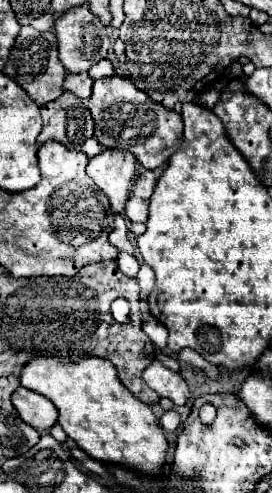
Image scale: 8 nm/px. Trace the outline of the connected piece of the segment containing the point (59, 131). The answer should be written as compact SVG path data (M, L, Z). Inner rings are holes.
M64 92L52 104L44 104L38 146L46 140L56 140L68 150L78 150L88 138L92 138L92 116L88 114L86 100Z

